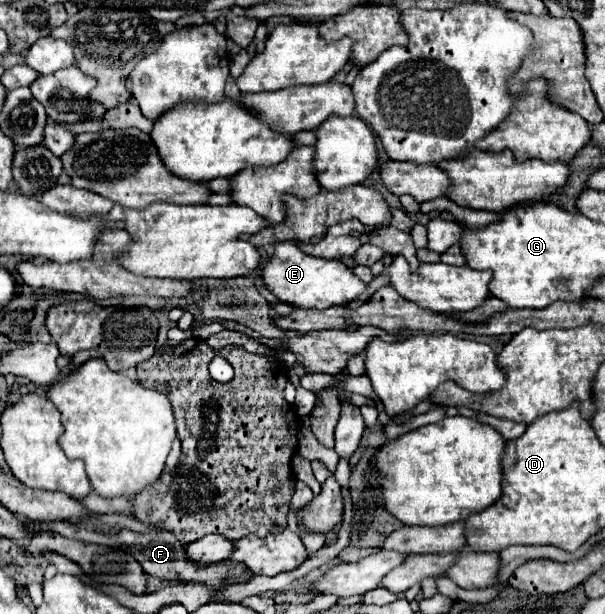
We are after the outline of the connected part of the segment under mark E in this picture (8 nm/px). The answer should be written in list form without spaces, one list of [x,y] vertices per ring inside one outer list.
[[[276,242],[274,256],[262,266],[260,272],[264,286],[284,304],[292,304],[296,308],[330,308],[330,306],[348,306],[348,302],[356,300],[364,290],[366,284],[352,274],[348,266],[340,260],[324,260],[304,254],[294,242]]]

